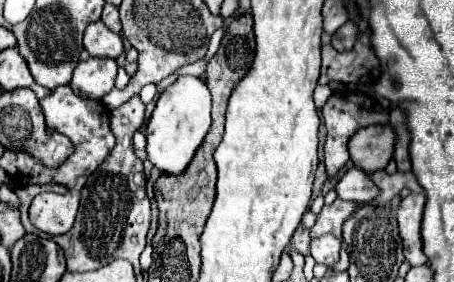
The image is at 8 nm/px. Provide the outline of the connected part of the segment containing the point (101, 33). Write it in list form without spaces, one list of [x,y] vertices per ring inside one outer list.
[[[102,21],[90,23],[84,33],[84,49],[92,57],[110,57],[116,59],[122,53],[122,39],[120,35],[112,33]]]

